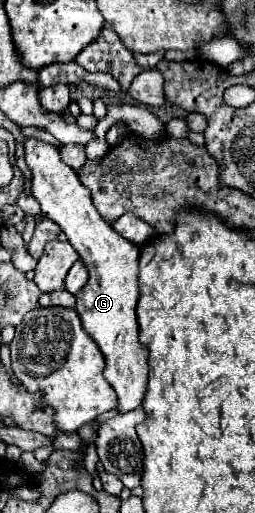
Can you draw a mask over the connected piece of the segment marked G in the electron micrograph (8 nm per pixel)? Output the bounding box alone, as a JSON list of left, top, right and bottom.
[24,138,148,412]

